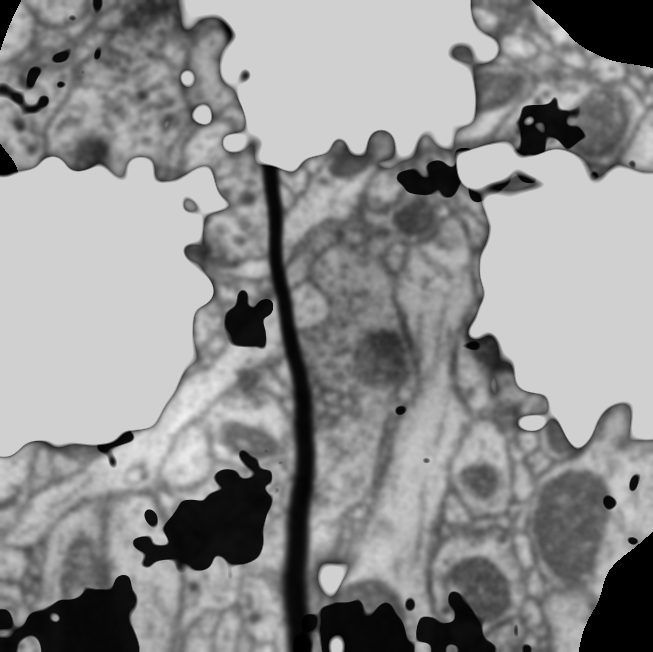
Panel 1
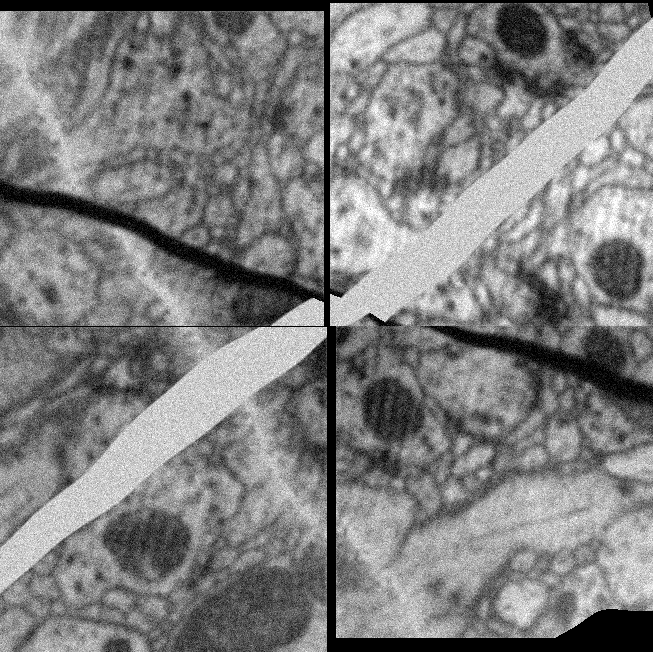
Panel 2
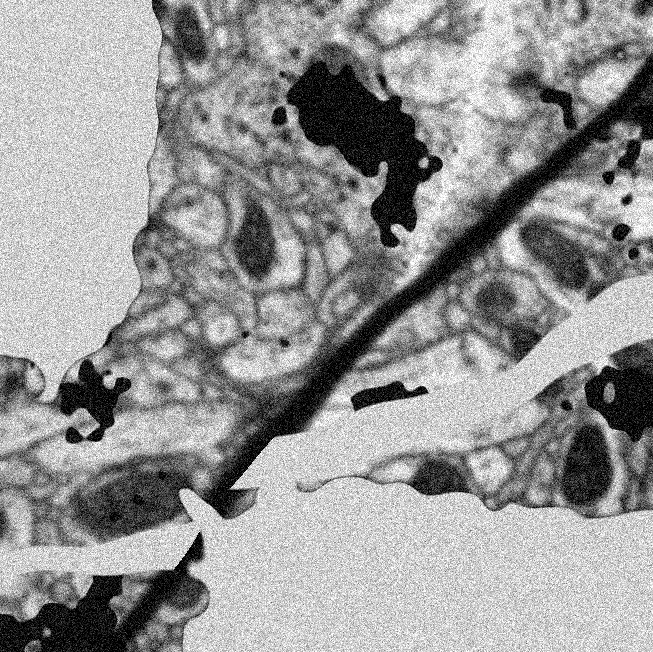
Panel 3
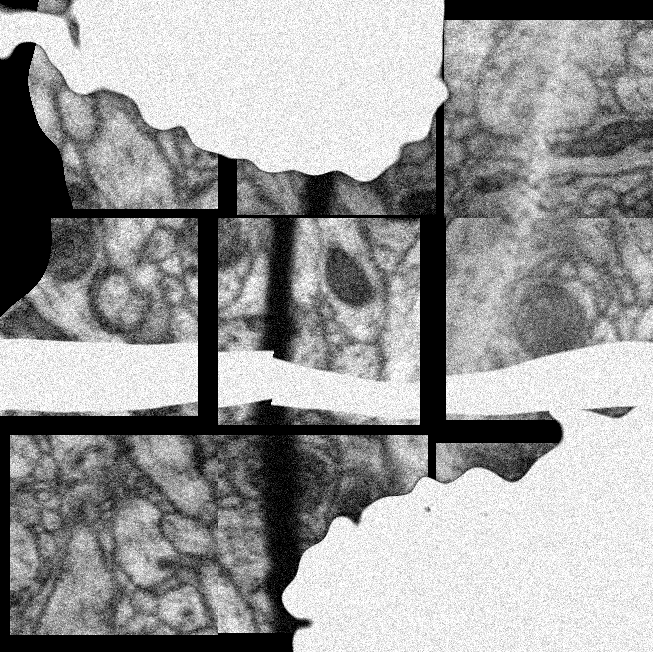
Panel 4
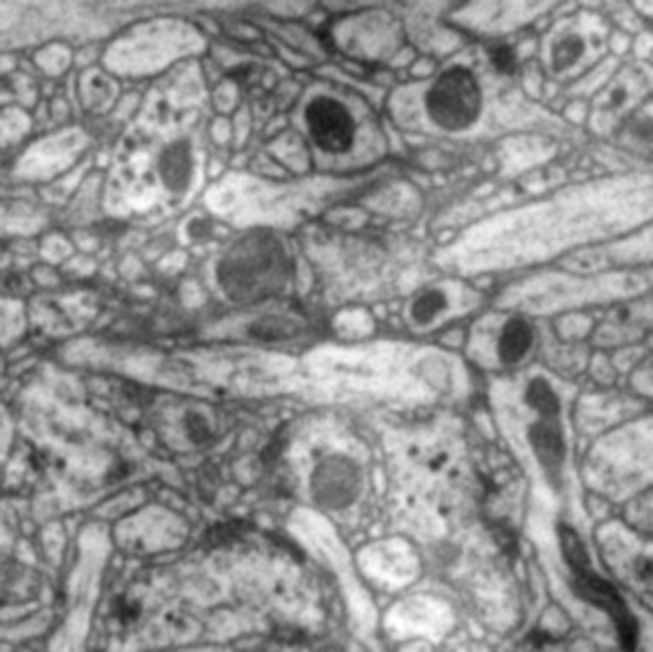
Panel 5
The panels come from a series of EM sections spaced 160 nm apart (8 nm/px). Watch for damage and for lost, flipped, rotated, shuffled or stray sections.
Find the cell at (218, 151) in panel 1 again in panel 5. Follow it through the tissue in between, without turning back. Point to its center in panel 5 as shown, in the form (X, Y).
(316, 536)

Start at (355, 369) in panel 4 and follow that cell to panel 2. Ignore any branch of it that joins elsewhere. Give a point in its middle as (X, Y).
(267, 259)

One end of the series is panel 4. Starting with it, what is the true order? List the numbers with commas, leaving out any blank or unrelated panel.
4, 5, 3, 1, 2

